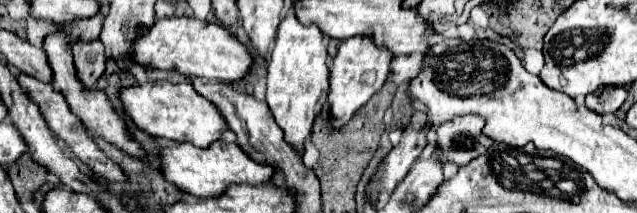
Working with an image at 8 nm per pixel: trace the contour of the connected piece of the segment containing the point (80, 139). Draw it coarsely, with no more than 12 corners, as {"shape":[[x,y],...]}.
{"shape":[[26,74],[18,82],[50,128],[98,176],[128,176],[96,146],[66,98]]}

